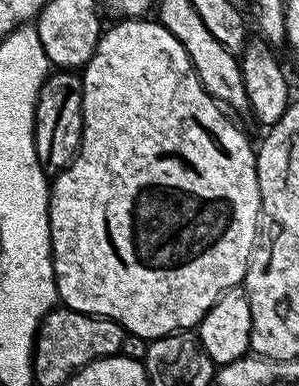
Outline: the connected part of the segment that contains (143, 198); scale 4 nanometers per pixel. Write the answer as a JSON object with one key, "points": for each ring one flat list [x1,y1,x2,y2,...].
{"points":[[126,18,118,20,114,27,107,29,101,40,96,44,92,60,88,60,88,64,81,71,82,79,82,144,78,147,78,153,74,155,74,161,53,179,50,186,50,247,54,253,54,279,58,285,58,297,61,305,67,306,69,310,76,312,84,312,85,314,97,314,100,318,110,318,113,322,121,324,127,335,138,338,146,338,145,340,153,340,162,338,166,334,176,334,179,332,190,332,197,327,202,321,202,317,206,315,212,308,212,304,218,299,223,292,231,290,234,286,239,285,246,277,246,269,250,263,250,253,254,251,255,241,260,233,260,215,262,212,262,201,260,200,260,188,258,187,258,159,256,157,255,147,250,147,250,142,246,139,246,134,237,126,237,121,231,120,228,117,227,111,215,102,212,95,200,84,200,80,194,71,192,60,188,56,188,52,184,52,184,44,180,44,180,40,176,40,176,36,172,36,172,32,168,32,168,28,163,26,157,20,147,20,141,18]]}

